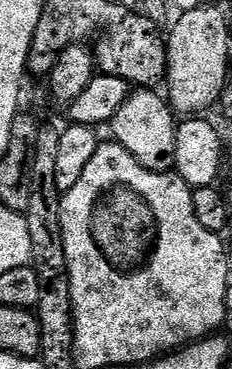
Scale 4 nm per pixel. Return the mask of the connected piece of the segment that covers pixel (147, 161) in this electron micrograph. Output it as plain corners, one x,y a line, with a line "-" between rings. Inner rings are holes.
138,87
131,92
126,101
116,111
108,123
108,129
114,132
113,140
128,150
144,167
157,173
168,173
174,167
176,151
176,113
169,100
150,87

